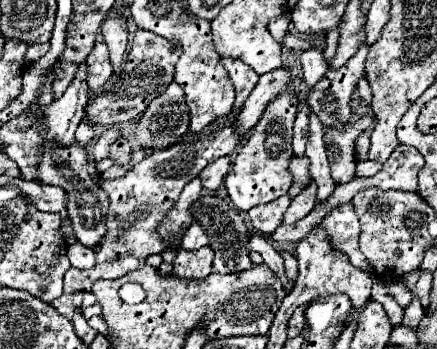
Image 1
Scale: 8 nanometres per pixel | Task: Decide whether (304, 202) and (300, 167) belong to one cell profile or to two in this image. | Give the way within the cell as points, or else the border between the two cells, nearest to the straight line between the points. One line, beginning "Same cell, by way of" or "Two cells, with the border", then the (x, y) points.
Two cells, with the border (291, 197), (296, 197), (300, 192), (302, 192), (304, 188), (306, 188), (306, 186), (310, 185), (311, 181)

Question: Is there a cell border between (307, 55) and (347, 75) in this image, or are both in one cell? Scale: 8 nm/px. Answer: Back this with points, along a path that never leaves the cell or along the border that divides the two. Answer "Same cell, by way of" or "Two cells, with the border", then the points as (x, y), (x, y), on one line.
Two cells, with the border (309, 88), (313, 88), (320, 81), (320, 78), (324, 76), (324, 74), (328, 71), (329, 67)

